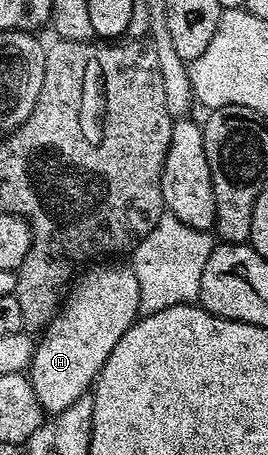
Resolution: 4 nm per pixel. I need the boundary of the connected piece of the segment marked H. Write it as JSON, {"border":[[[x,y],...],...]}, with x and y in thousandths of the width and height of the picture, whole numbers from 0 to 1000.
{"border":[[[369,578],[340,587],[358,591],[321,593],[328,600],[269,631],[265,646],[257,635],[220,686],[142,743],[108,831],[134,877],[179,910],[243,903],[351,848],[392,789],[522,695],[511,604],[470,580],[414,580],[429,578]]]}

